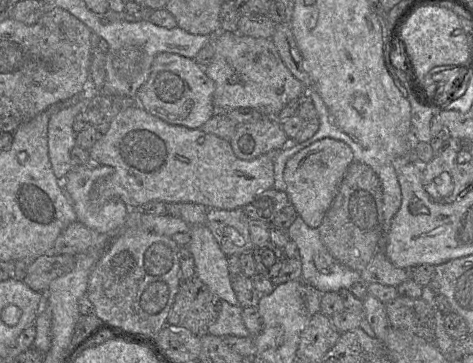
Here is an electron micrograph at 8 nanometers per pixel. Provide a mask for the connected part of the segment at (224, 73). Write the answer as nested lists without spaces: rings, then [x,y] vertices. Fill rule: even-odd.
[[[218,32],[214,39],[212,62],[203,67],[215,83],[213,102],[217,111],[251,108],[263,117],[275,117],[291,101],[299,99],[306,88],[283,63],[272,39],[255,38],[238,32]]]

